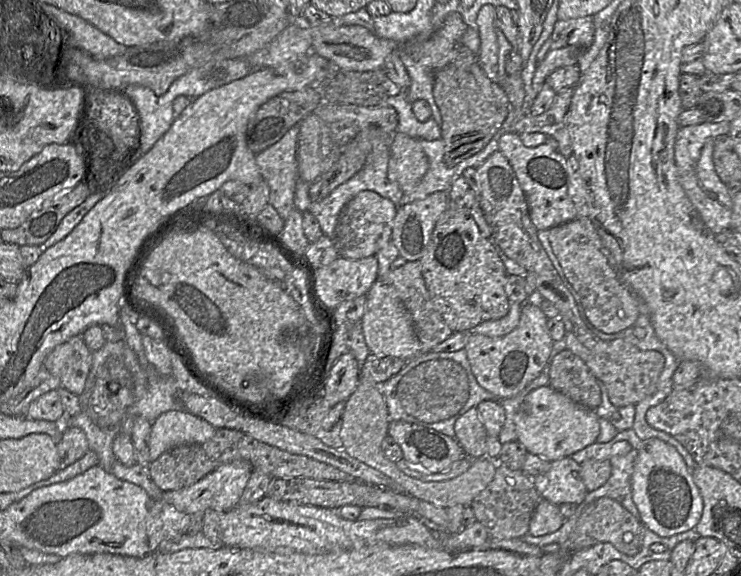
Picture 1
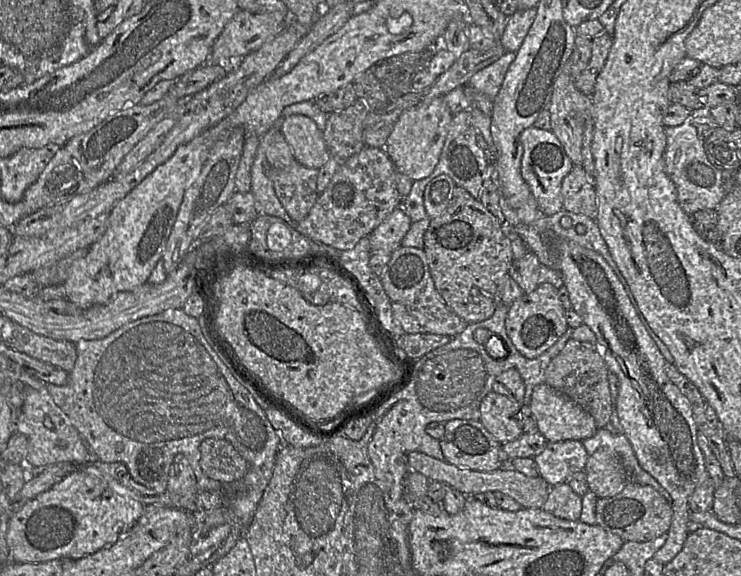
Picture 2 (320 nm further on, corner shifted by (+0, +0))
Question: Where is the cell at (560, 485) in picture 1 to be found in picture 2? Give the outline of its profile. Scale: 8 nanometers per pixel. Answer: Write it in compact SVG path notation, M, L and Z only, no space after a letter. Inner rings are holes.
M563 440L547 442L534 461L539 475L552 487L584 470L588 456L582 441Z

